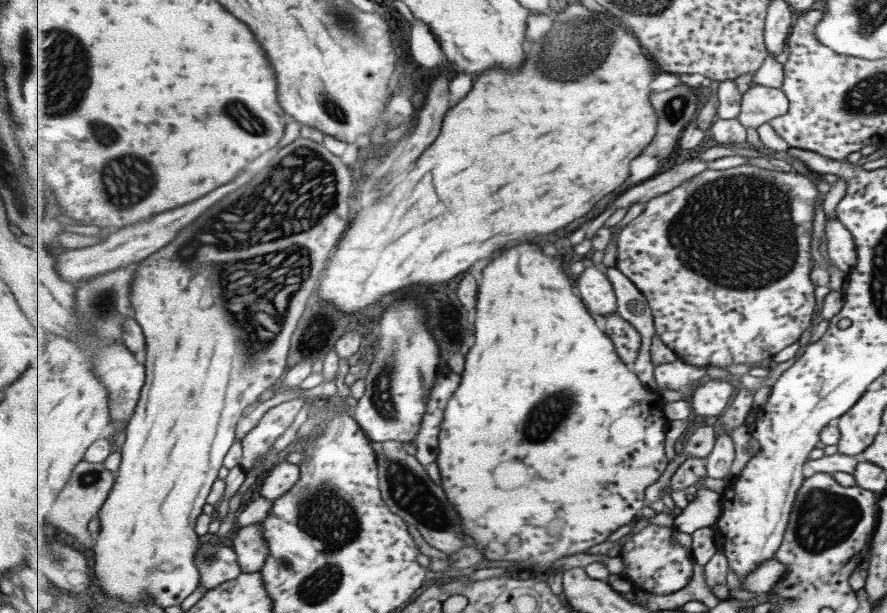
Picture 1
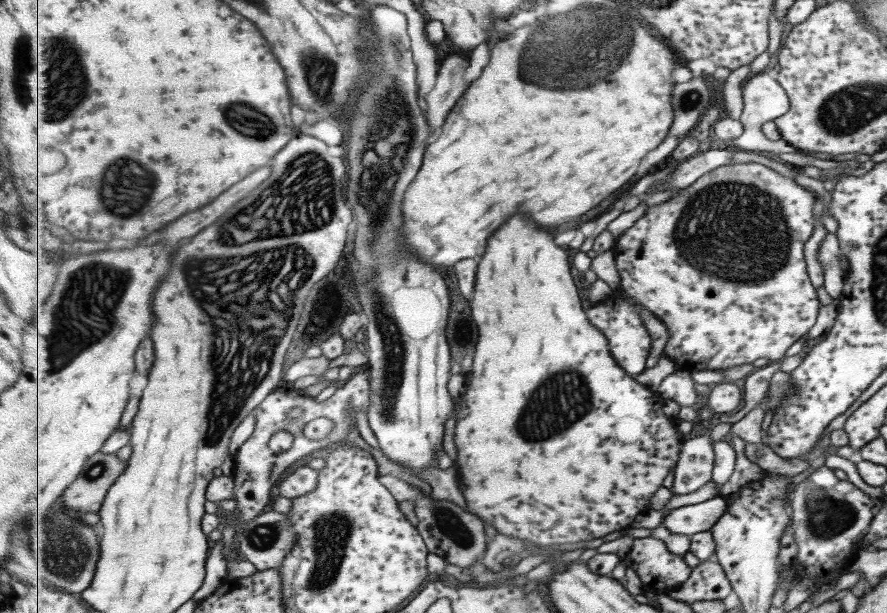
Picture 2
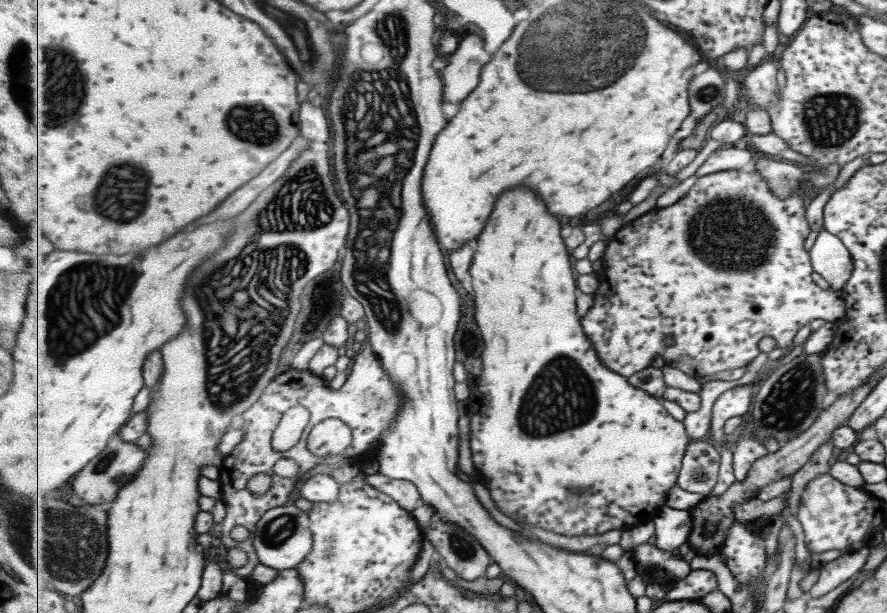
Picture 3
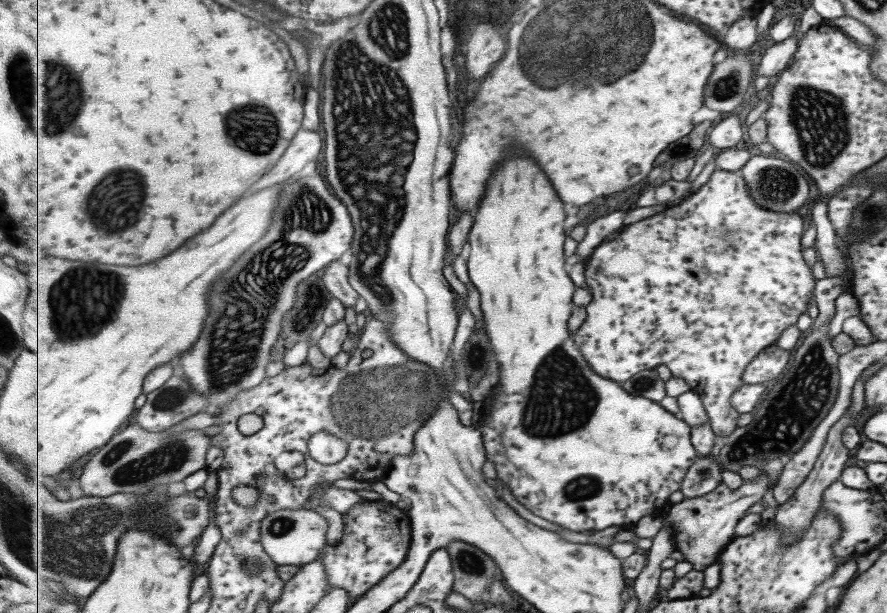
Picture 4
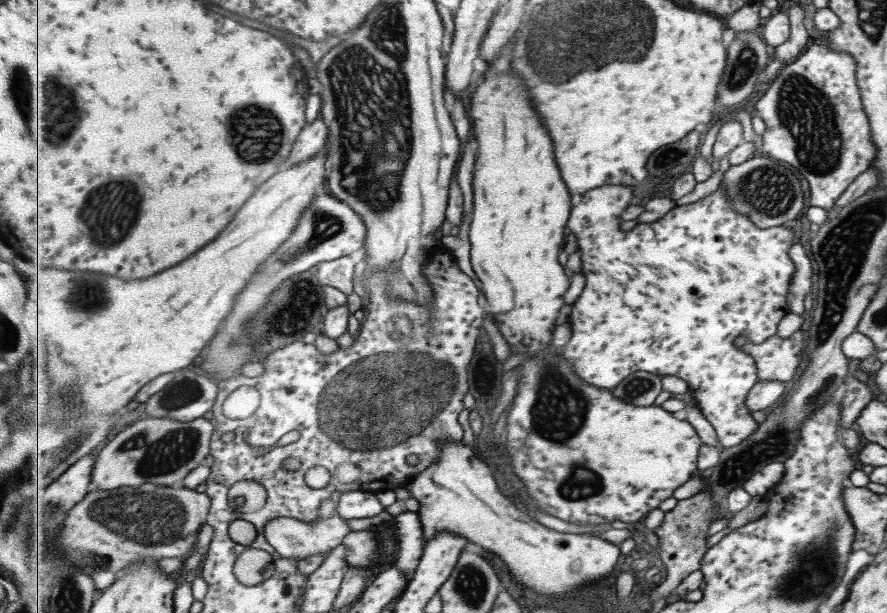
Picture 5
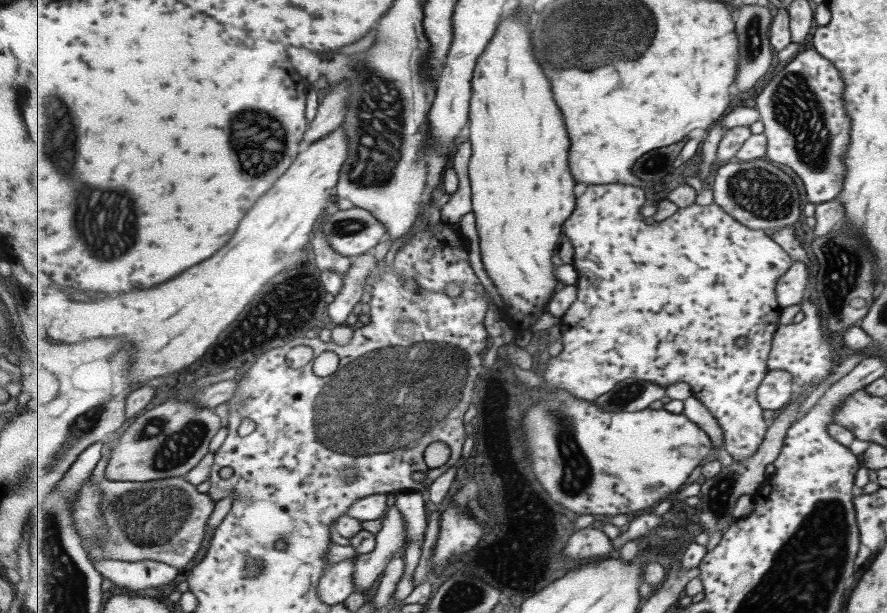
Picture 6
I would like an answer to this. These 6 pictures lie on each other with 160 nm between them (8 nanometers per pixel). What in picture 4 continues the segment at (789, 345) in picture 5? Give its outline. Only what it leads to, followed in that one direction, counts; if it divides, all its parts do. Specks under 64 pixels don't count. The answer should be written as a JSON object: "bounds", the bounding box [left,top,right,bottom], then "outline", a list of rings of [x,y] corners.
{"bounds":[743,347,793,385],"outline":[[[777,347],[773,352],[761,350],[745,370],[743,380],[750,385],[770,384],[784,374],[792,356],[793,349],[782,350]]]}

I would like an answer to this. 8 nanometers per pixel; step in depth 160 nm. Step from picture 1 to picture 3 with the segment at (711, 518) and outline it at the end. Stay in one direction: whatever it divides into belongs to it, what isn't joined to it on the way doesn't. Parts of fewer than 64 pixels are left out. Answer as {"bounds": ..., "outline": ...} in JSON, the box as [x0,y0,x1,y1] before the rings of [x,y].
{"bounds":[653,506,693,553],"outline":[[[664,506],[659,517],[653,519],[656,536],[653,542],[659,549],[669,553],[688,543],[693,532],[693,515],[690,510],[678,510]]]}

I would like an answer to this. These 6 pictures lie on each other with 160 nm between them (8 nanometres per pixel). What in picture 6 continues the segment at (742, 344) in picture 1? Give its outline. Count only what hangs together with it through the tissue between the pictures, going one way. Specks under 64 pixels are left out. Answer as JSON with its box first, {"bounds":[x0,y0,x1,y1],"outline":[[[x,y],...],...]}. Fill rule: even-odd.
{"bounds":[545,184,794,460],"outline":[[[601,184],[589,186],[589,190],[579,198],[579,208],[575,216],[567,220],[567,236],[573,242],[573,265],[577,269],[579,280],[579,294],[571,309],[561,318],[561,336],[564,344],[563,352],[557,357],[551,357],[547,362],[545,382],[553,388],[564,388],[571,394],[583,400],[597,400],[607,395],[616,384],[626,378],[642,378],[663,387],[673,386],[677,383],[687,383],[693,389],[693,396],[715,415],[725,431],[725,447],[734,460],[745,460],[757,454],[759,447],[765,440],[769,421],[763,418],[763,407],[758,401],[758,390],[769,374],[768,360],[774,343],[775,333],[780,327],[782,305],[778,301],[778,282],[782,276],[794,265],[790,253],[774,239],[772,235],[762,230],[749,228],[735,220],[734,216],[715,202],[700,206],[694,204],[689,208],[680,208],[674,215],[663,221],[652,224],[645,222],[642,208],[649,201],[645,198],[644,187],[623,186],[623,184]],[[737,338],[746,338],[746,345],[737,346]]]}

